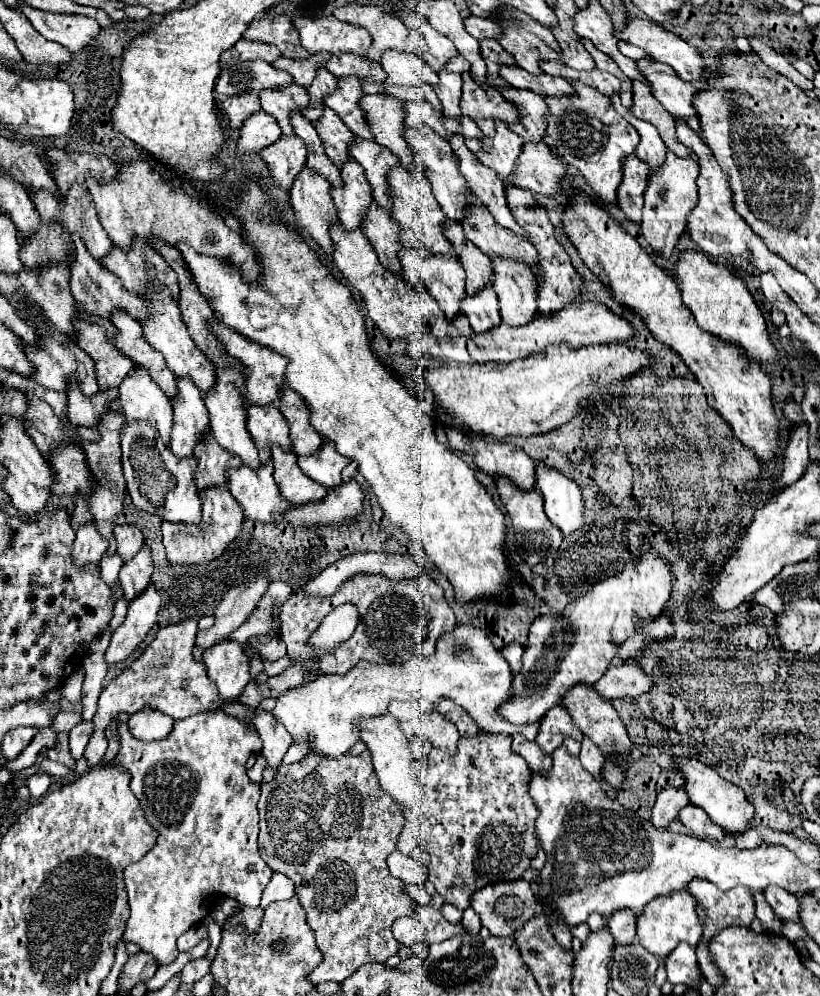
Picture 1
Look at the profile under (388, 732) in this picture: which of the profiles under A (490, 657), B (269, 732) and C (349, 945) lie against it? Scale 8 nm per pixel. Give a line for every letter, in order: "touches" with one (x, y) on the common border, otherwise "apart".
A: touches (366, 719)
B: apart
C: touches (378, 781)

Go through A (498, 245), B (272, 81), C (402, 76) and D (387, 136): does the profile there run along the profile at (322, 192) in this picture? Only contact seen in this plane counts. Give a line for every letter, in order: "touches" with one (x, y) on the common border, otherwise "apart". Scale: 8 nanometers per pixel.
A: apart
B: apart
C: apart
D: apart

